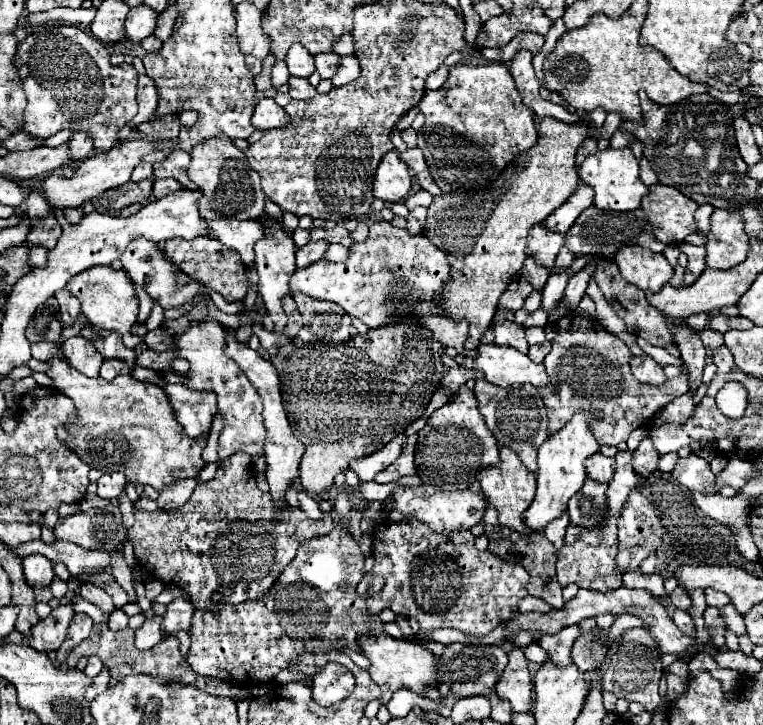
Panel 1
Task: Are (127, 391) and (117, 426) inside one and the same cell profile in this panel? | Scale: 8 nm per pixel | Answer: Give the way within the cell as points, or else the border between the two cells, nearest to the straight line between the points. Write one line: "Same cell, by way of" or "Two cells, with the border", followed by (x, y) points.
Same cell, by way of (108, 407)

